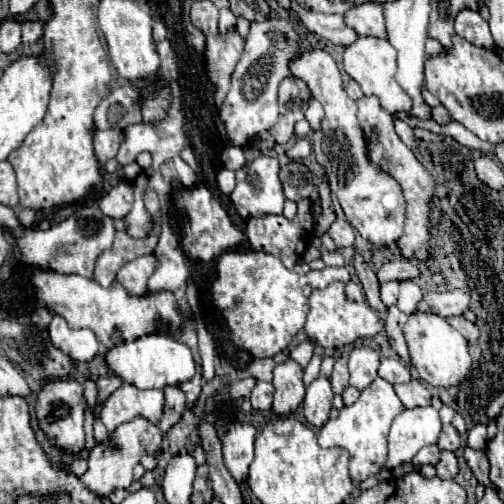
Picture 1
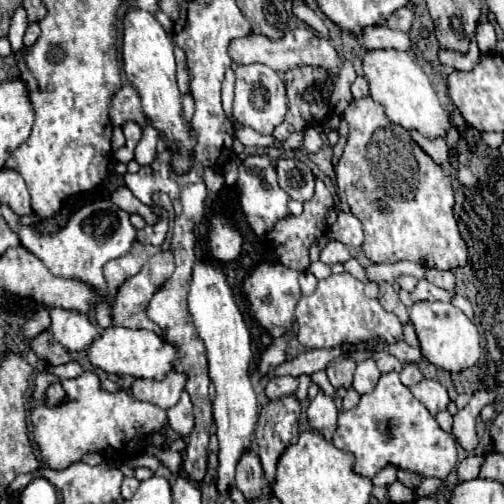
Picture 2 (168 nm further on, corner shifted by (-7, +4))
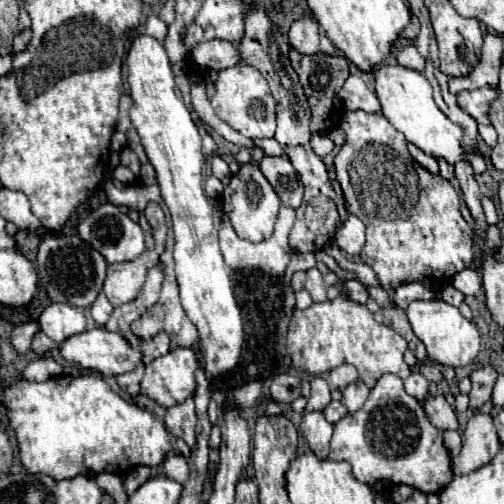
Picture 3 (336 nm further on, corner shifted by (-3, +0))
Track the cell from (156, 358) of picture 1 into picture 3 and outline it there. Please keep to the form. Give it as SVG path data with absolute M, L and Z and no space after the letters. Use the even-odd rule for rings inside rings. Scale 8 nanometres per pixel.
M93 328L93 330L85 330L81 334L69 336L67 340L63 340L59 344L59 354L67 362L75 362L81 368L101 372L103 376L119 376L123 372L131 372L133 368L137 368L141 364L139 352L135 348L131 348L129 342L123 340L117 332L109 332L105 328Z

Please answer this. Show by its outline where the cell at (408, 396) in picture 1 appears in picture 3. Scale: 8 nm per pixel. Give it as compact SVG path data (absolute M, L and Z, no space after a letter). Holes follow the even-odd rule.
M443 394L427 396L427 400L423 400L423 408L425 408L431 424L435 424L435 428L439 428L439 430L459 430L455 410L449 406L449 402L443 398Z

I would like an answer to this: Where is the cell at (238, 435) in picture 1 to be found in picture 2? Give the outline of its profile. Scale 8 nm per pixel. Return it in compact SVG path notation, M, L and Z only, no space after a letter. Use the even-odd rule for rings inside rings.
M249 448L241 460L237 462L237 472L235 472L235 486L247 496L247 500L255 498L261 494L265 482L263 466L259 456L255 454L253 448Z

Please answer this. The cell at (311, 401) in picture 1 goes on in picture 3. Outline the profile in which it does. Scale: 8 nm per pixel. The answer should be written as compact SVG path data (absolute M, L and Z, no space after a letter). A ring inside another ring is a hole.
M307 412L307 414L303 414L299 432L303 434L303 438L309 444L311 452L319 460L325 460L329 456L329 442L331 442L333 426L325 420L325 416L321 412Z

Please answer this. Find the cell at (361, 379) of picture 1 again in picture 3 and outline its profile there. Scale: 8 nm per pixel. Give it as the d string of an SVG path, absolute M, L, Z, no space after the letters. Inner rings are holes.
M359 380L359 382L355 382L355 384L349 384L349 386L343 390L341 402L345 404L347 412L353 414L353 412L357 412L357 410L363 406L363 402L367 400L367 394L369 394L369 388Z

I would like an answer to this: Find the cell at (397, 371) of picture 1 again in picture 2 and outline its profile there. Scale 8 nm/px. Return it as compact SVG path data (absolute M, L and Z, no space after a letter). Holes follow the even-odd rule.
M411 362L403 364L403 370L399 372L399 376L401 376L401 382L403 382L405 386L413 386L413 384L417 384L417 382L423 380L423 374L421 374L419 368L417 368L415 364L411 364Z

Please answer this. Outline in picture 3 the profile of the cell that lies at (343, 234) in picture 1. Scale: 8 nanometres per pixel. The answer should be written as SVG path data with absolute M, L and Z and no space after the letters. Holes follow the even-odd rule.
M349 216L335 234L335 242L339 244L341 250L345 250L351 256L361 254L363 246L365 246L365 226L359 218Z

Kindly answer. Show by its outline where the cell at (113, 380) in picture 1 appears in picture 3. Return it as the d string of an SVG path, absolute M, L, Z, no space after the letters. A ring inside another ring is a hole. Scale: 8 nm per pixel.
M137 366L135 370L131 372L125 372L125 374L119 374L117 376L117 384L131 396L139 396L141 394L141 378L143 378L143 372L145 368L143 366Z

